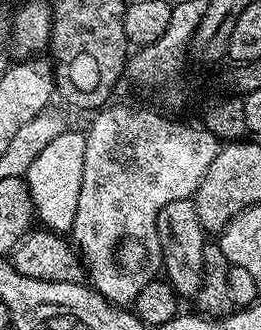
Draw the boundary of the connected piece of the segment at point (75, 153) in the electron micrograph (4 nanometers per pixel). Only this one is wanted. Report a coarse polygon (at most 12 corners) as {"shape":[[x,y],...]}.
{"shape":[[60,133],[25,172],[44,228],[73,227],[85,133]]}

